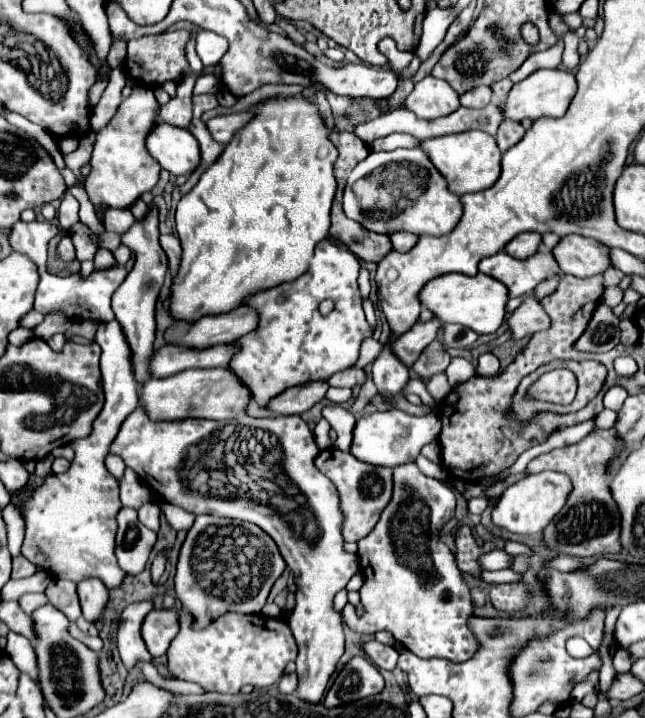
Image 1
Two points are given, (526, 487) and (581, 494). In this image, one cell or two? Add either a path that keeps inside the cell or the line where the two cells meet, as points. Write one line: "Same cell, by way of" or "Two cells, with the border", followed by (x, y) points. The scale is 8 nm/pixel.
Two cells, with the border (527, 475), (553, 471), (568, 476), (572, 484), (572, 489), (570, 489), (563, 509), (550, 521), (549, 525), (546, 525), (540, 536)

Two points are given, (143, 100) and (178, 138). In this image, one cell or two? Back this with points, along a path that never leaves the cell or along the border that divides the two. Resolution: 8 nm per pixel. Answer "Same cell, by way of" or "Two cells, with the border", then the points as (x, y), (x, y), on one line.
Two cells, with the border (159, 121), (151, 130), (146, 145), (149, 154), (159, 162), (162, 169)

